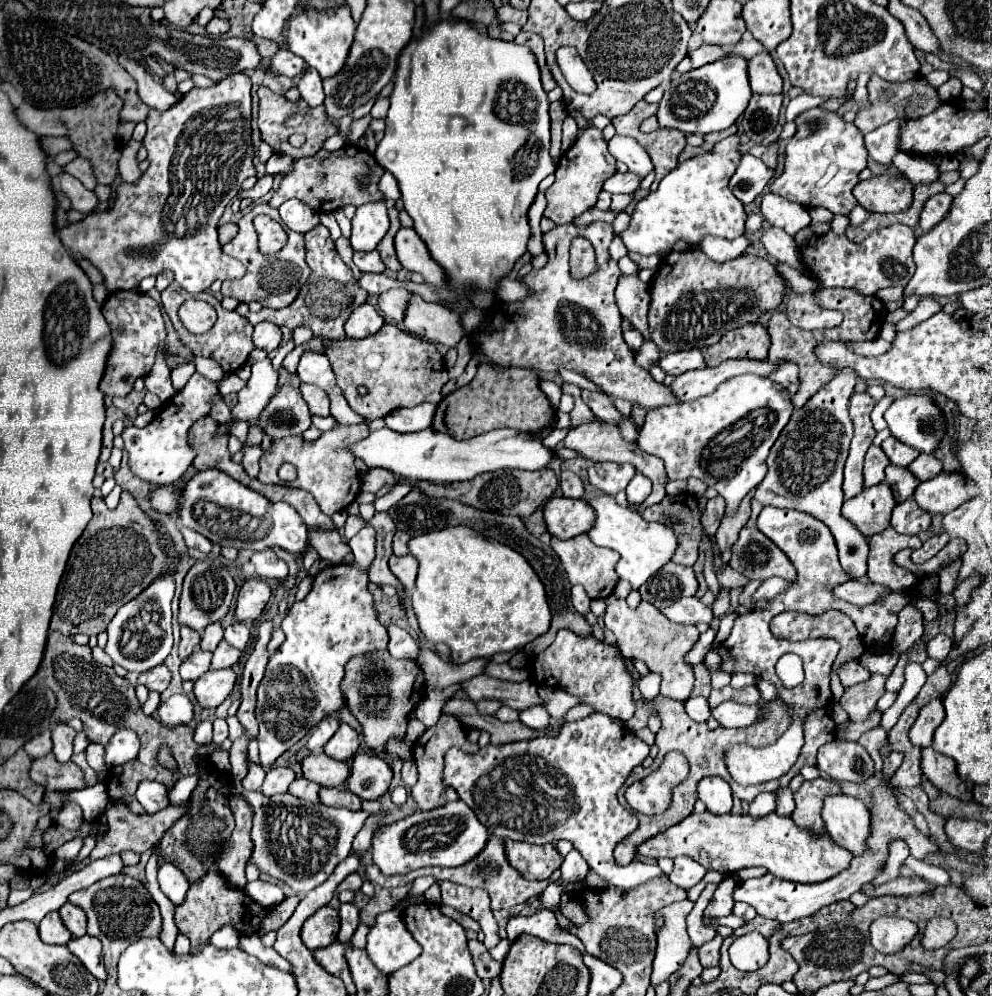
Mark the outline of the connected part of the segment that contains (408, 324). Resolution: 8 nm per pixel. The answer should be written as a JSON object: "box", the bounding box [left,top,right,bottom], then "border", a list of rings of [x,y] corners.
{"box":[402,292,462,348],"border":[[[412,292],[412,300],[408,300],[408,308],[404,312],[402,324],[410,334],[416,334],[430,342],[440,342],[448,348],[456,346],[462,338],[460,316],[456,312],[440,304],[424,302],[414,292]]]}

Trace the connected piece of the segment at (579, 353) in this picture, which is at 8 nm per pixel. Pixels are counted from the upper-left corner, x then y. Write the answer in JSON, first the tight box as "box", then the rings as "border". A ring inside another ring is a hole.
{"box":[472,222,680,410],"border":[[[592,222],[588,226],[564,224],[544,232],[548,264],[542,270],[531,270],[524,278],[536,294],[530,300],[500,306],[498,314],[504,314],[506,322],[490,322],[486,316],[480,330],[472,336],[472,342],[492,364],[536,368],[540,372],[556,372],[564,366],[586,376],[610,398],[640,404],[644,410],[676,404],[680,400],[672,396],[672,388],[656,382],[646,368],[638,366],[634,352],[622,338],[622,316],[614,300],[618,280],[610,280],[608,266],[608,246],[612,238],[614,232],[608,222]],[[576,234],[583,234],[596,248],[598,272],[588,280],[576,280],[570,276],[570,240]]]}

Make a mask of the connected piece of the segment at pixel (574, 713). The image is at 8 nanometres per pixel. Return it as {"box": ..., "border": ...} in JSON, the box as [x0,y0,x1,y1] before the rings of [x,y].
{"box":[564,706,594,724],"border":[[[574,706],[574,708],[570,708],[568,712],[566,712],[566,716],[564,716],[564,724],[568,724],[568,722],[576,722],[576,720],[580,720],[582,716],[586,718],[586,716],[590,716],[594,710],[590,708],[590,706]]]}

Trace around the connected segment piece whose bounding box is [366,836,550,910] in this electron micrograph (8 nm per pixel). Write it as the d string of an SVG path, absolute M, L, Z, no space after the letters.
M490 836L484 850L470 862L458 866L458 868L422 868L422 870L414 870L408 874L394 874L394 876L384 876L376 866L366 866L366 876L370 878L370 882L392 888L392 886L404 886L408 882L412 882L418 876L434 876L436 882L454 882L454 884L466 884L466 886L482 886L492 900L492 910L500 910L500 908L512 908L516 904L524 904L530 898L540 896L546 886L550 884L548 880L526 880L524 876L520 876L520 872L516 872L516 868L512 868L512 864L508 864L508 858L504 856L504 840Z

